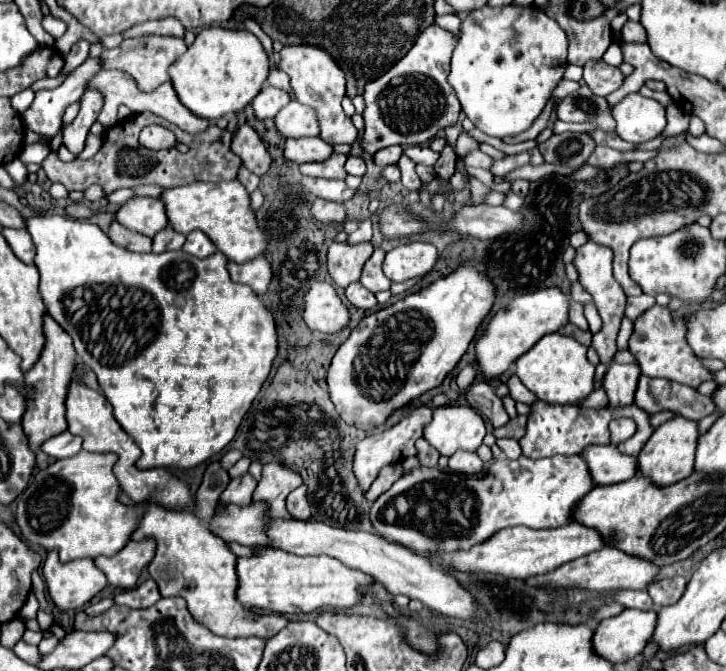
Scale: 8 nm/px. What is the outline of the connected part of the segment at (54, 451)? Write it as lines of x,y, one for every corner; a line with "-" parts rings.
64,431
64,433
54,435
48,441
44,441
40,451
44,451
46,455
50,455
54,459
66,459
66,457
80,453
80,445
82,445
80,437
72,435
70,431

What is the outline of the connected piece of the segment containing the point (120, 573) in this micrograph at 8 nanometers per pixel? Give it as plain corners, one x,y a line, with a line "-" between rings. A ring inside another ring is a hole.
146,539
140,543
128,541
128,545
124,549
120,549
116,555
96,557
94,563
98,565
98,569
102,569
102,573
106,575
106,579
112,587
132,589
136,585
142,569
152,561
154,549
156,549
156,545
152,543
152,539

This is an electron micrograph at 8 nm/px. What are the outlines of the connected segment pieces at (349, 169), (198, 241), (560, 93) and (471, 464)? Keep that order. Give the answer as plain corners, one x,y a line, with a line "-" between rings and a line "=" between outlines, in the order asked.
348,157
346,161
346,173
348,175
356,175
356,177
364,177
366,173
366,163
362,157
=
192,231
188,237
186,237
186,243
184,243
184,253
188,255
194,255
198,259
204,259
204,257
210,257
212,253
216,253
216,247
212,245
212,241
200,233
200,231
=
562,79
562,81
560,81
560,85
558,85
558,87
552,91
552,97
556,97
556,99
562,99
562,97
566,97
566,95
574,93
578,87
580,87
578,83
574,83
574,81
568,81
568,79
=
460,451
460,453
454,453
454,455
450,457
448,467
450,467
450,471
454,471
454,473
476,475
476,473
482,471
484,463
482,463
482,459
480,459
476,453
464,453
464,451

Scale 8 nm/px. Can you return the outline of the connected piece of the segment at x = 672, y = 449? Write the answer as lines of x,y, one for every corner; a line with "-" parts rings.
672,417
666,423
662,423
644,449
638,455
638,469
642,475
650,477
656,485
672,485
680,479
686,479
694,471
694,455
696,455
696,445
698,445
698,423
690,421
686,417

